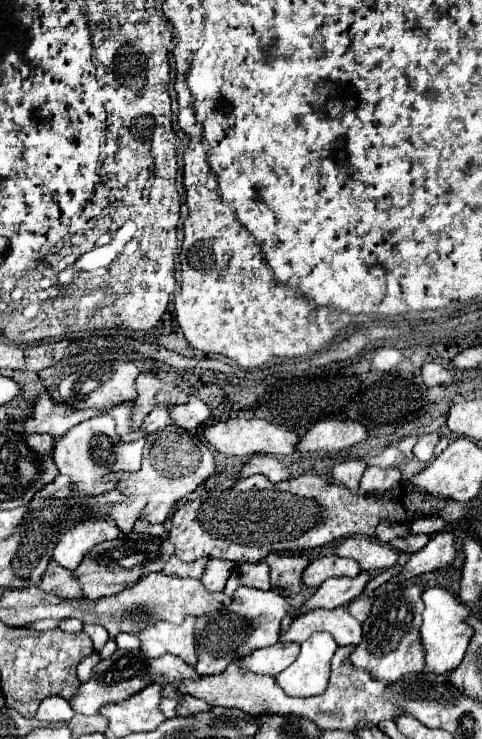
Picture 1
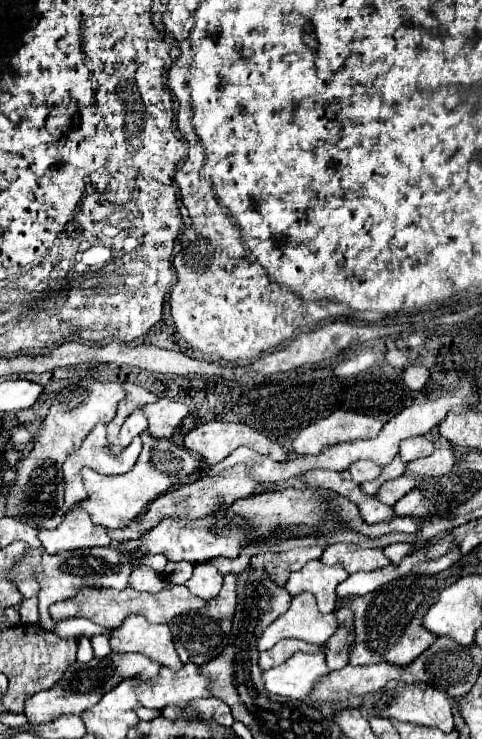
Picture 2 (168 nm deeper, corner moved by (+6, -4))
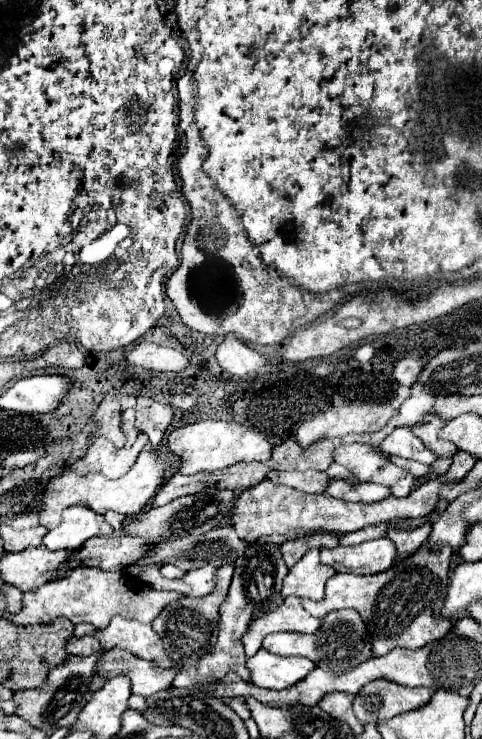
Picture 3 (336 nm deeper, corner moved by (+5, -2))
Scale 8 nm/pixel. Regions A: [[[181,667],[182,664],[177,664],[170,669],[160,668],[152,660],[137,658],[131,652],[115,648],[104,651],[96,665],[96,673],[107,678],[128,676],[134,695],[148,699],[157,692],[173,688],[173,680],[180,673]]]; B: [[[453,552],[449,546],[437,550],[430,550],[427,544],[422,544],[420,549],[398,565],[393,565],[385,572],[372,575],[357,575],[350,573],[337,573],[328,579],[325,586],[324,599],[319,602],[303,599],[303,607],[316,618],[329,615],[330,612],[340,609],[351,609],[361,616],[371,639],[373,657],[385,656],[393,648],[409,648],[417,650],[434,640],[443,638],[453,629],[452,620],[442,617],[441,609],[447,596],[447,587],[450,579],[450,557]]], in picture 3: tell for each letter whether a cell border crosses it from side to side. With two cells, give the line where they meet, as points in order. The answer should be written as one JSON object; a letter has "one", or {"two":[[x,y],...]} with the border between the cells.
{"A":"one","B":"one"}

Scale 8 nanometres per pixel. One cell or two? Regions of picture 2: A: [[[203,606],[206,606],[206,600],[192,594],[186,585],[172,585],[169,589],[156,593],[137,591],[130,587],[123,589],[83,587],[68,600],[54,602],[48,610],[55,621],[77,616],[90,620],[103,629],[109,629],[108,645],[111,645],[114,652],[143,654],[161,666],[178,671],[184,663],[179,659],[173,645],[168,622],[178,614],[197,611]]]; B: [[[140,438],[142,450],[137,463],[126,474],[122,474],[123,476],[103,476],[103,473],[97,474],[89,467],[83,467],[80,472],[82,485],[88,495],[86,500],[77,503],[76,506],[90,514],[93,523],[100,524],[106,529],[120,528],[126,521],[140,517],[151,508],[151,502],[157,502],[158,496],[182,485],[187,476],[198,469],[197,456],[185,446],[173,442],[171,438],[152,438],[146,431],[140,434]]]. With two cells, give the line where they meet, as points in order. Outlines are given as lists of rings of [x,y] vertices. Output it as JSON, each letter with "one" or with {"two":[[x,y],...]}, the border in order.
{"A":{"two":[[167,623],[151,622],[142,615],[133,612],[110,630]]},"B":"one"}

